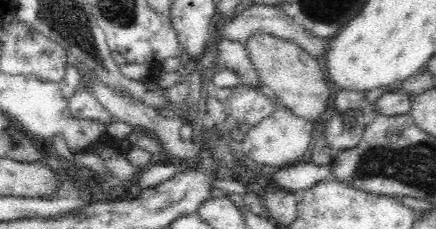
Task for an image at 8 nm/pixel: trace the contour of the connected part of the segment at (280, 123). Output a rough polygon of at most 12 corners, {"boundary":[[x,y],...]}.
{"boundary":[[280,107],[240,145],[257,164],[307,159],[313,123]]}

